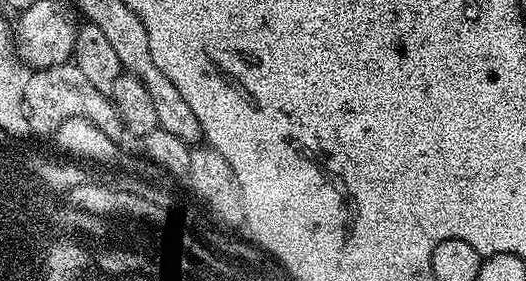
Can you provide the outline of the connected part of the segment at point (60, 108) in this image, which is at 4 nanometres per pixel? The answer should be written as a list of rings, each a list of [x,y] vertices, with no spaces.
[[[20,59],[18,66],[23,66],[23,64],[26,72],[38,74],[30,78],[28,90],[30,90],[30,98],[36,102],[36,106],[40,106],[40,114],[48,110],[48,114],[52,114],[52,122],[54,122],[54,110],[58,114],[58,120],[69,118],[69,116],[89,120],[104,132],[106,138],[115,142],[122,141],[123,136],[126,136],[124,123],[117,113],[115,104],[105,93],[94,90],[94,85],[82,75],[82,70],[78,70],[76,63],[69,62],[60,65],[60,72],[58,72],[58,65],[52,65],[49,68],[33,68]]]

